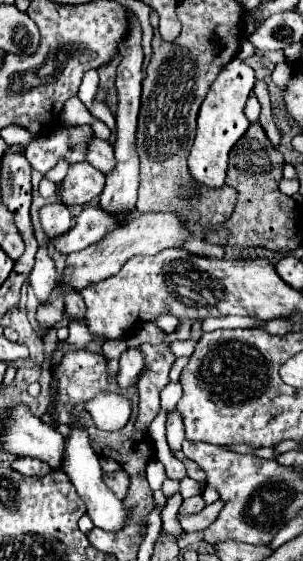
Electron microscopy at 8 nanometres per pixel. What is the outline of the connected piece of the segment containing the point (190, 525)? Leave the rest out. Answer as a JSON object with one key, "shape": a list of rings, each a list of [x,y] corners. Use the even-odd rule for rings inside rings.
{"shape":[[[216,501],[212,505],[206,505],[200,513],[194,513],[194,515],[178,515],[178,521],[182,525],[184,531],[202,531],[206,529],[220,513],[222,509],[222,501]]]}

